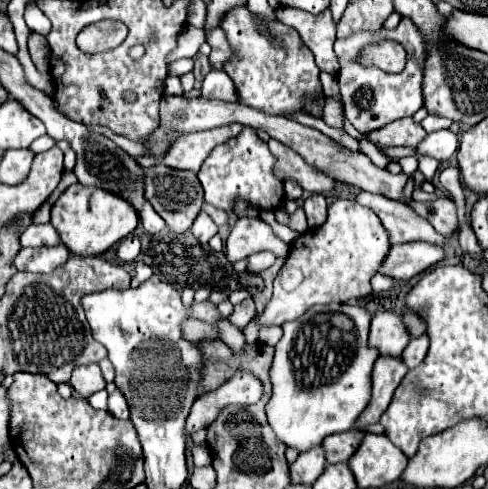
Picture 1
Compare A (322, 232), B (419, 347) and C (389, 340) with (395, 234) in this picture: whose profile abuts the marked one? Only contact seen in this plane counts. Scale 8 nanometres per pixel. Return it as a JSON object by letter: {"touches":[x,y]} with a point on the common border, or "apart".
{"A":{"touches":[377,217]},"B":"apart","C":"apart"}

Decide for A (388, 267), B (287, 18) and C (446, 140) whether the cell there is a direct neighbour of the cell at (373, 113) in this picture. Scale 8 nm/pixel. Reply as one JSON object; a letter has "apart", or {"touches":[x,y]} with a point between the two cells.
{"A":"apart","B":{"touches":[336,56]},"C":"apart"}

